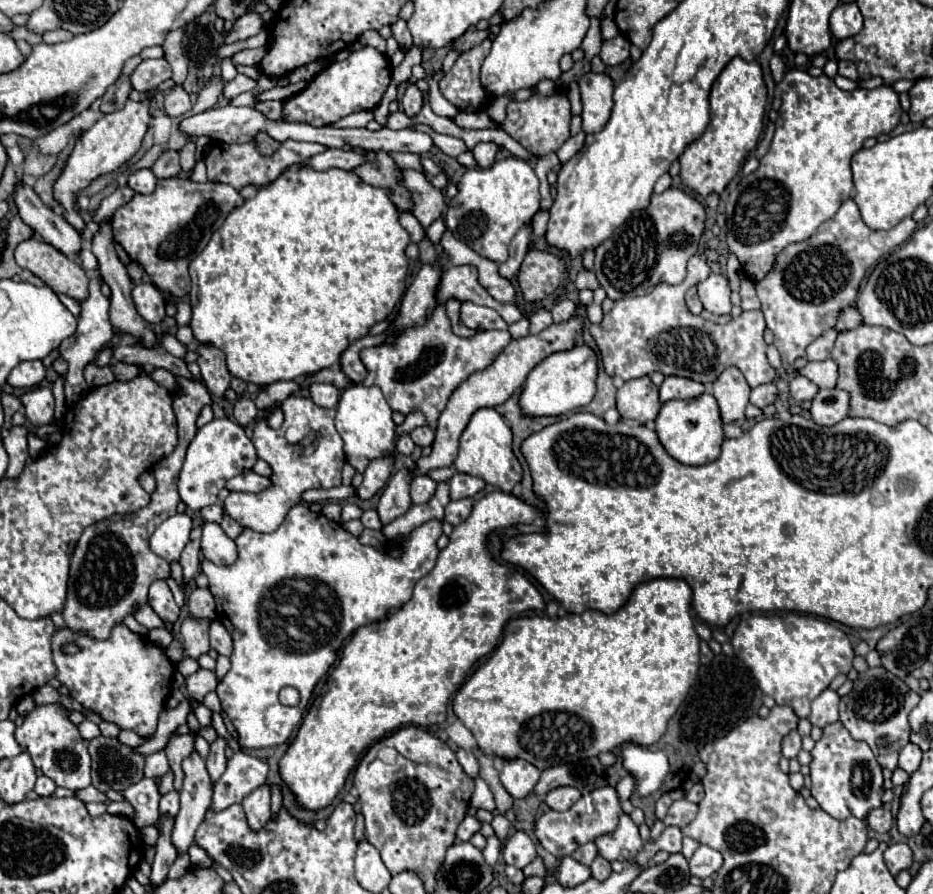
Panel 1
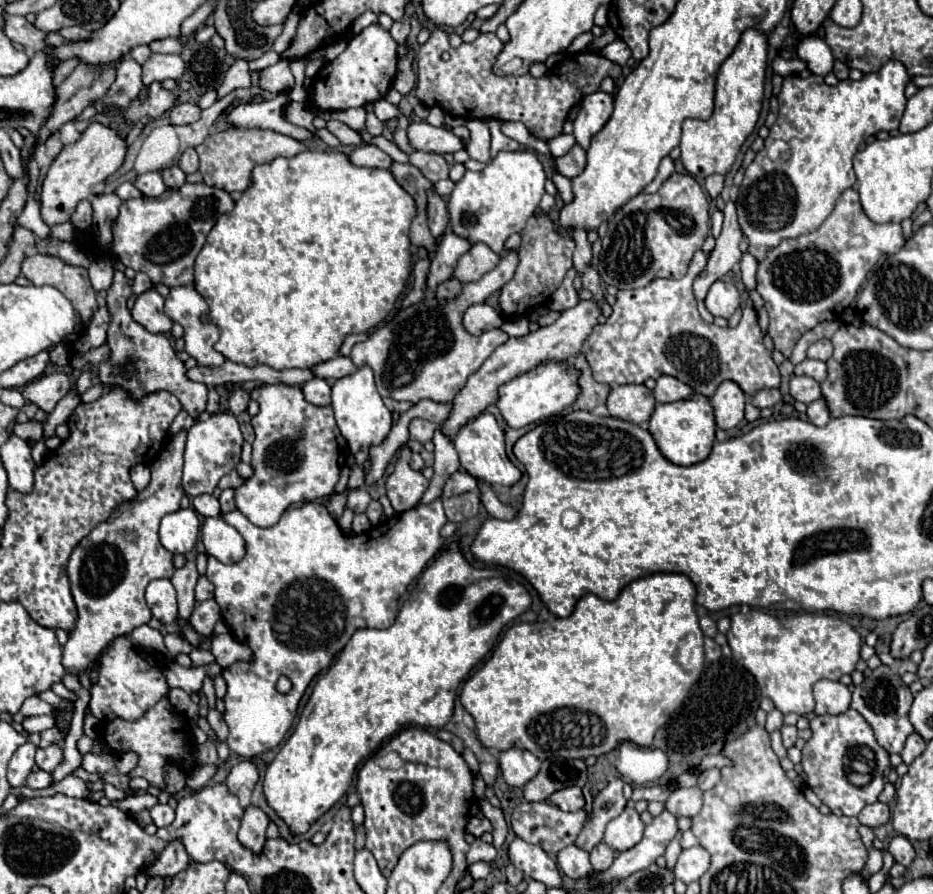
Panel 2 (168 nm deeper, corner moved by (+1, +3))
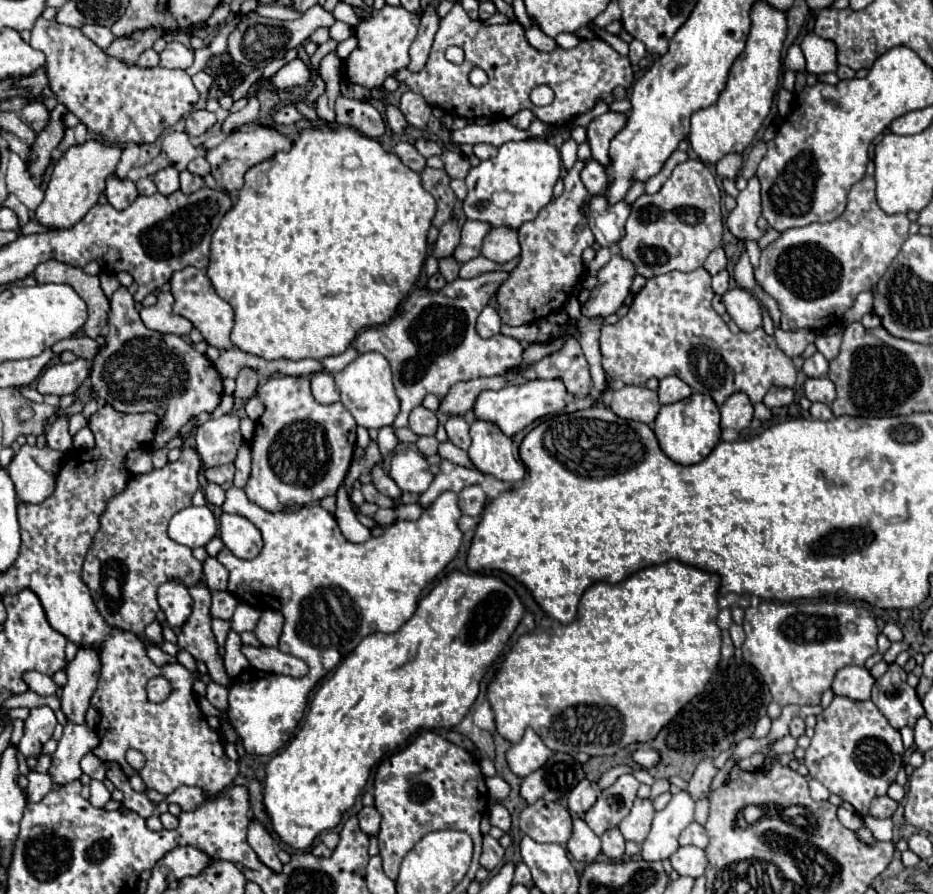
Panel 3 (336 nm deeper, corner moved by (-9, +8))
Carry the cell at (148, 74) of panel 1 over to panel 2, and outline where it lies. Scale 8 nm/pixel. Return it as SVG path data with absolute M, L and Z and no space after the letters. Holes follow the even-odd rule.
M152 54L144 64L142 64L142 82L152 84L152 82L162 82L166 78L180 80L184 74L184 60L180 54Z

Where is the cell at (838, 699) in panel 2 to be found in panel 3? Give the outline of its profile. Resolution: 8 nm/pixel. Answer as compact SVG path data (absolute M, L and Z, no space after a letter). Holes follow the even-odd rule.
M858 665L844 667L836 675L836 679L832 683L832 691L836 695L846 695L856 701L866 701L866 699L870 699L872 683L876 683L876 679L872 677L870 669L858 667Z

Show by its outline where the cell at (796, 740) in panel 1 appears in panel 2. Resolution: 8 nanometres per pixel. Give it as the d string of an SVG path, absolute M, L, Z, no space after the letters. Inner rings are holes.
M782 726L782 744L784 744L784 748L792 748L796 738L798 738L796 726Z

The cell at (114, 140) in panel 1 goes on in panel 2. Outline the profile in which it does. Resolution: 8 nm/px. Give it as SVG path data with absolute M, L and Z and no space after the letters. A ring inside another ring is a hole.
M92 122L80 136L78 142L68 144L52 162L44 182L42 182L42 196L40 208L42 218L48 226L60 224L60 206L76 206L80 200L90 196L90 188L98 182L104 182L110 174L114 174L126 158L128 144L126 140L112 128L102 126L100 122Z

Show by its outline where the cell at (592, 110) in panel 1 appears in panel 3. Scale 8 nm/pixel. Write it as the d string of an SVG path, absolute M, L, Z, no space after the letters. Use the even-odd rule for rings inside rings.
M608 111L606 115L600 115L600 117L592 119L590 125L586 127L588 143L592 147L592 159L596 159L606 169L608 169L608 163L610 163L610 159L608 159L610 141L624 127L624 123L626 123L626 115Z

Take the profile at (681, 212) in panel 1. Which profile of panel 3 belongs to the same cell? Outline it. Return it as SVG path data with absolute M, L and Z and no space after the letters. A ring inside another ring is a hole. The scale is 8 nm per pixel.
M700 159L676 165L656 195L644 193L634 201L626 221L626 235L618 245L620 255L630 259L644 277L702 267L708 253L722 245L720 189L710 169Z

